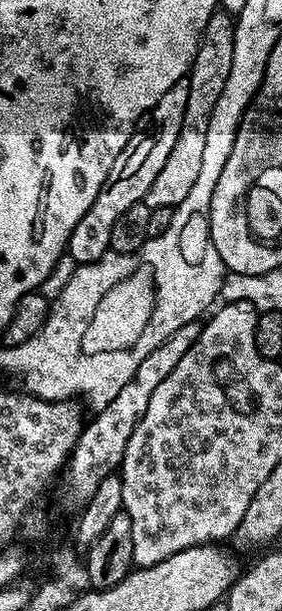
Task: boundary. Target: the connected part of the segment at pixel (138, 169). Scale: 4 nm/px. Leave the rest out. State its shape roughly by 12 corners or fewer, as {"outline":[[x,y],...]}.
{"outline":[[189,80],[151,107],[97,200],[67,254],[95,263],[119,216],[143,201],[181,132]]}

